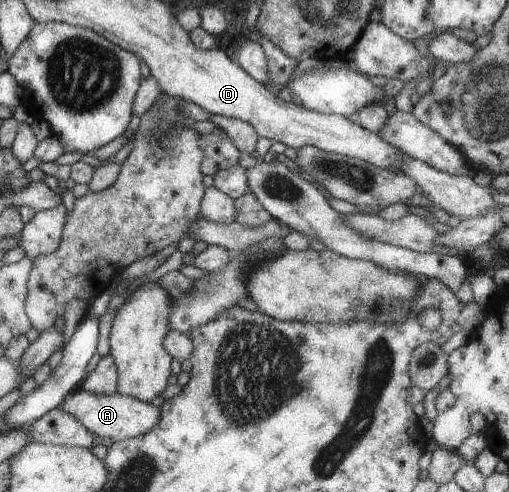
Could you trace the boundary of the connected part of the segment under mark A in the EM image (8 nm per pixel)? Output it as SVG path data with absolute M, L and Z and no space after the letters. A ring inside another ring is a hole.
M81 390L75 394L69 393L58 407L61 412L75 416L89 432L114 442L133 436L143 436L161 420L160 406L151 406L148 402L117 392L99 395Z

